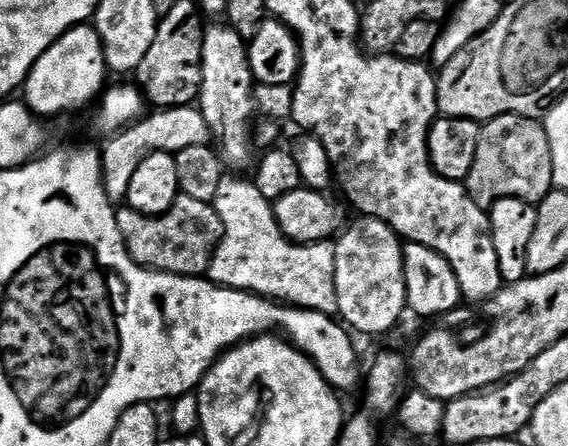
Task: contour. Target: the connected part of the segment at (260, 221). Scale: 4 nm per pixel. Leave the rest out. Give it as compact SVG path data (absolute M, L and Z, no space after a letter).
M226 175L212 203L221 218L222 238L207 271L209 281L294 307L338 315L335 244L329 240L314 244L290 241L278 226L272 201L260 194L254 181L241 178Z

